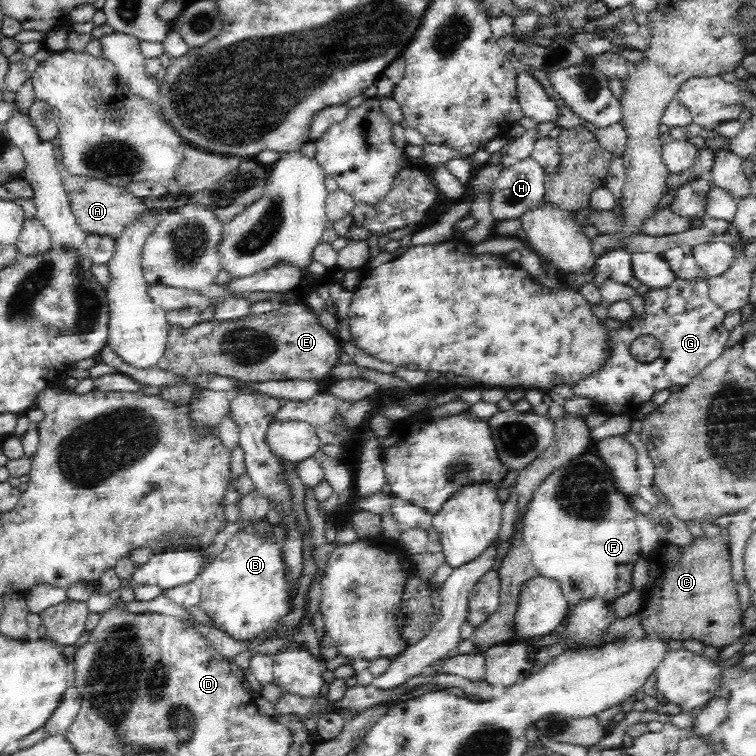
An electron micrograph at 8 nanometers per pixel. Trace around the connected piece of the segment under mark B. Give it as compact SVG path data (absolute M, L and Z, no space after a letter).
M236 532L225 544L224 550L201 570L198 580L201 583L201 599L198 604L200 610L206 616L210 616L213 626L222 632L226 632L236 640L248 640L248 638L262 636L282 616L286 616L290 612L290 608L292 608L292 606L286 604L288 578L286 578L284 551L280 554L280 544L278 542L264 542L256 534Z

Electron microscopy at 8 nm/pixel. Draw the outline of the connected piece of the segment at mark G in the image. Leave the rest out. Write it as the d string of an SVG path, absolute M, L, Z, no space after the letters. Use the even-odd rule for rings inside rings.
M704 274L698 280L682 280L676 278L672 284L665 285L662 290L644 291L644 306L646 306L646 320L642 324L634 324L632 328L620 328L612 330L608 336L605 354L607 357L603 363L593 372L573 382L573 390L580 398L590 398L594 408L608 415L629 414L633 416L644 402L652 399L652 395L658 390L670 388L670 386L686 386L698 376L708 364L719 357L728 342L728 330L724 329L726 312L720 310L716 303L709 297L708 277ZM640 336L654 336L661 342L659 356L650 363L642 363L629 355L630 346Z

